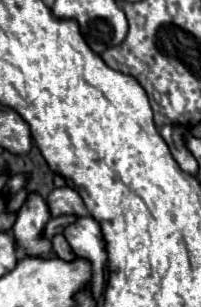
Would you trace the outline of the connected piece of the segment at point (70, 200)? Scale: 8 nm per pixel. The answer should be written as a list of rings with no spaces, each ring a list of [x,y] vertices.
[[[62,187],[62,189],[54,189],[48,199],[48,209],[50,209],[50,215],[52,217],[60,217],[60,215],[88,215],[88,209],[82,201],[82,197],[70,189],[70,187]]]

